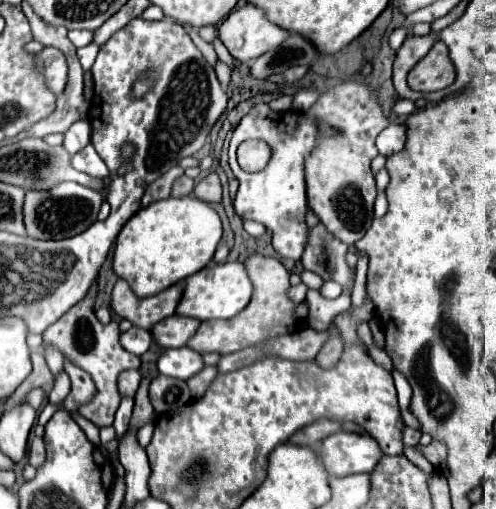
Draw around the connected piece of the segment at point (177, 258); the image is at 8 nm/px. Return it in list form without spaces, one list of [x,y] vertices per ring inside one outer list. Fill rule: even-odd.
[[[193,195],[167,197],[139,209],[123,225],[115,243],[113,269],[131,285],[137,297],[149,297],[201,271],[213,259],[221,233],[221,219],[209,203]]]

